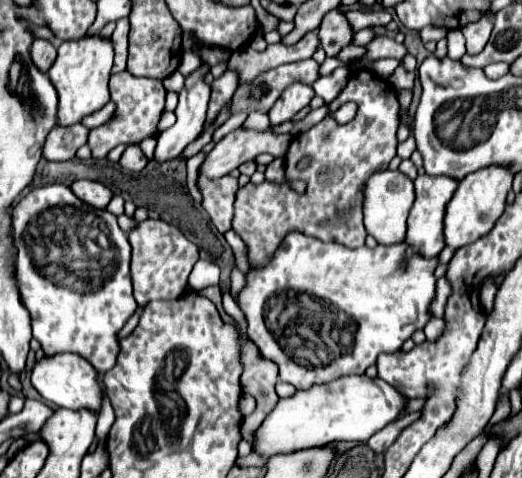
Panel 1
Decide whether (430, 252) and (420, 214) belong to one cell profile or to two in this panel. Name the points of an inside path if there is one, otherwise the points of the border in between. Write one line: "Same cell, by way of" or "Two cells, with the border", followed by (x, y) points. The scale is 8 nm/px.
Same cell, by way of (426, 233)

